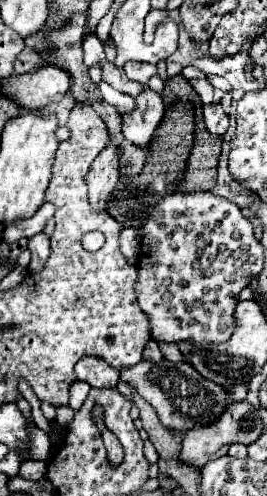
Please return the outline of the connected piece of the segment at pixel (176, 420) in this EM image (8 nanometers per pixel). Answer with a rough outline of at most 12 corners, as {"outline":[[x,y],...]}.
{"outline":[[141,361],[121,379],[153,405],[165,429],[213,425],[225,387],[189,363]]}

